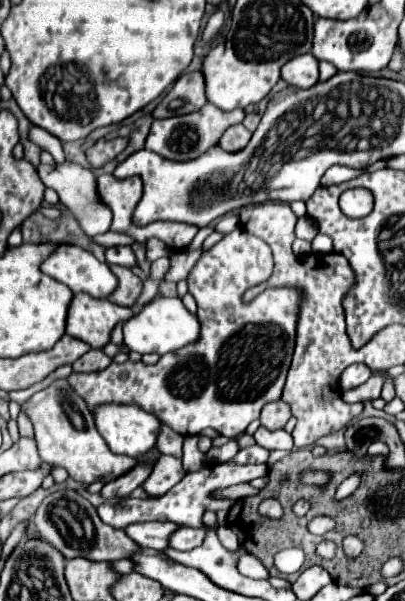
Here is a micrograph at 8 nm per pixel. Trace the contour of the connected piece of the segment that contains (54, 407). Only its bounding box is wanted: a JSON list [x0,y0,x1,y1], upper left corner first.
[22,379,138,485]

